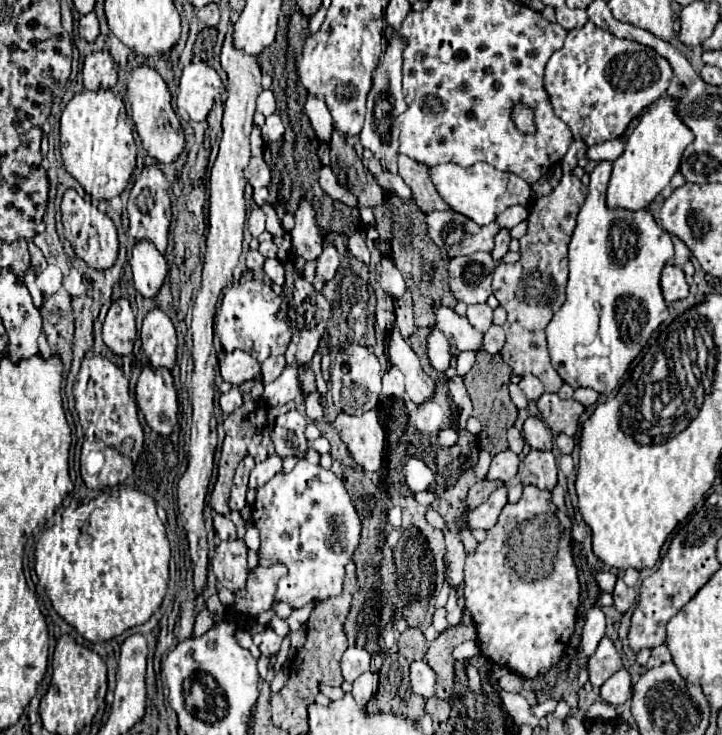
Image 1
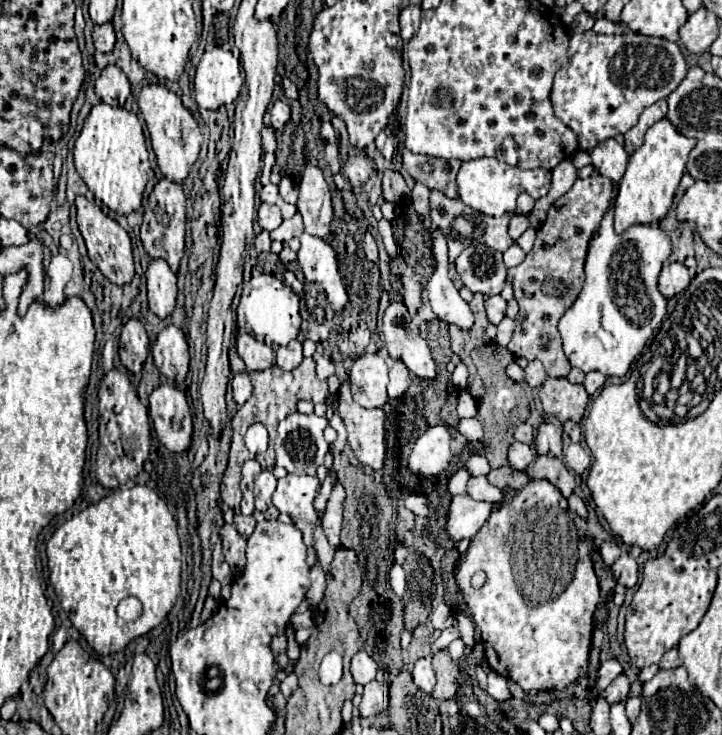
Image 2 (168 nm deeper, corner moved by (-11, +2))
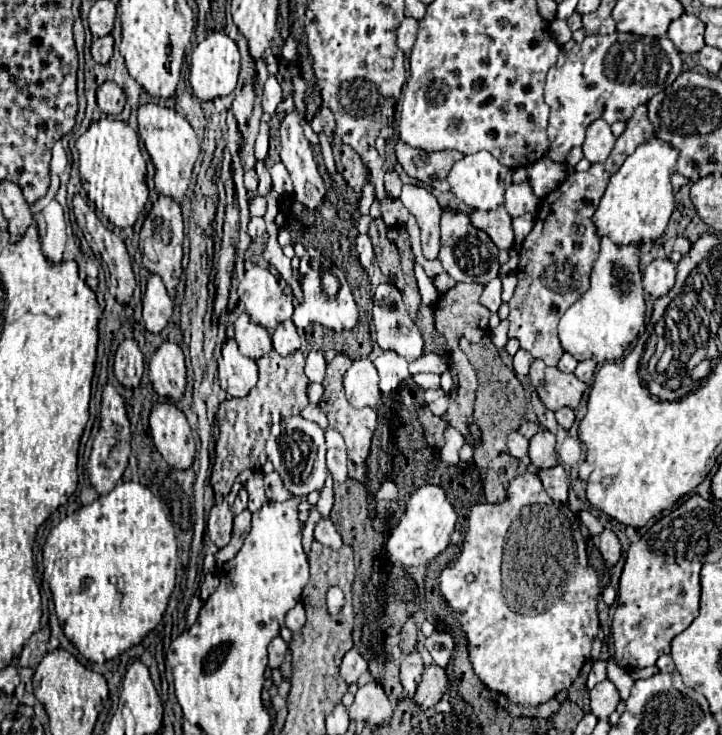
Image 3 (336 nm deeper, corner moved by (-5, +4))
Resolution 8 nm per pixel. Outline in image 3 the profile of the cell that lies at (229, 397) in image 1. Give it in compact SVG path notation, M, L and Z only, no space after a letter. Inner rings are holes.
M228 339L218 359L220 385L230 397L246 397L258 381L258 367L254 359L244 357L238 351L234 339Z

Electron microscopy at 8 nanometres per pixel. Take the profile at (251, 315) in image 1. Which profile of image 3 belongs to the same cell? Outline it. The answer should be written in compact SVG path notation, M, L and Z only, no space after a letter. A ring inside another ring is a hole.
M258 265L248 267L238 285L238 295L250 321L262 325L268 333L292 317L292 293L282 289L278 277L270 269Z

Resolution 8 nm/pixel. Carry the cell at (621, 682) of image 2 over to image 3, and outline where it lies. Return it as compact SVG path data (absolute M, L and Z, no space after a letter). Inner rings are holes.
M602 681L598 683L592 691L590 691L590 707L592 707L592 713L598 717L598 719L608 719L608 715L616 709L616 705L620 703L620 697L618 697L618 689L612 681Z

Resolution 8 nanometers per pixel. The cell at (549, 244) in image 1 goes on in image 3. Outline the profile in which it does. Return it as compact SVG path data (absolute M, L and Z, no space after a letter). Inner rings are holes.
M640 105L626 123L626 131L616 139L608 161L596 163L584 173L574 171L558 189L540 201L534 229L526 235L520 249L520 259L524 265L518 267L518 287L508 303L508 337L518 339L522 349L526 349L534 359L542 359L550 367L554 367L564 353L556 331L558 319L590 287L590 271L600 247L600 237L592 217L600 205L602 193L606 191L610 177L620 169L622 161L626 161L626 157L652 135L654 127L650 125L646 105Z

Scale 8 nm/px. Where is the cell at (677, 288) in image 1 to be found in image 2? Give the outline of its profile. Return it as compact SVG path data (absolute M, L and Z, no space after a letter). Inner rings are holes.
M668 263L662 267L658 277L658 289L664 297L674 297L682 293L690 285L690 273L688 267L682 263Z

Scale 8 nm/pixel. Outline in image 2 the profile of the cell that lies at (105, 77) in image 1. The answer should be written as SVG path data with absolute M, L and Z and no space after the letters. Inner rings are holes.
M108 65L96 81L96 95L112 107L122 107L130 97L130 83L122 69L118 69L116 65Z

